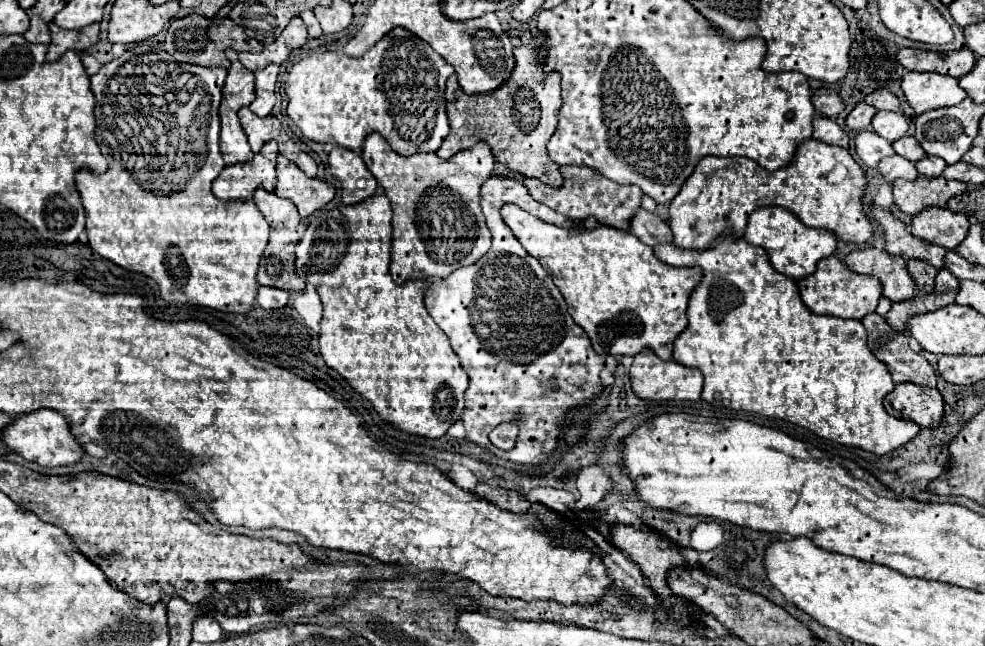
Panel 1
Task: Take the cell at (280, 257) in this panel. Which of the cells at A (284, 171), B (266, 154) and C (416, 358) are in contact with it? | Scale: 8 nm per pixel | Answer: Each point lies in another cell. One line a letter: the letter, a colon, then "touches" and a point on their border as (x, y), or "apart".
A: touches (291, 202)
B: touches (263, 188)
C: touches (296, 265)

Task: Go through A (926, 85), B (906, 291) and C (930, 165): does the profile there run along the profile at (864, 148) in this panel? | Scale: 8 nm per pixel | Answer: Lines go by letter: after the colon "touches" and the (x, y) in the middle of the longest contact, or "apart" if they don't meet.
A: apart
B: apart
C: apart

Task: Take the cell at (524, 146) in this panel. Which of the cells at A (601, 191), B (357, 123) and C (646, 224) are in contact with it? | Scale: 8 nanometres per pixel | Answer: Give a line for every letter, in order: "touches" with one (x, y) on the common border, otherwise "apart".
A: touches (544, 182)
B: touches (445, 114)
C: apart

